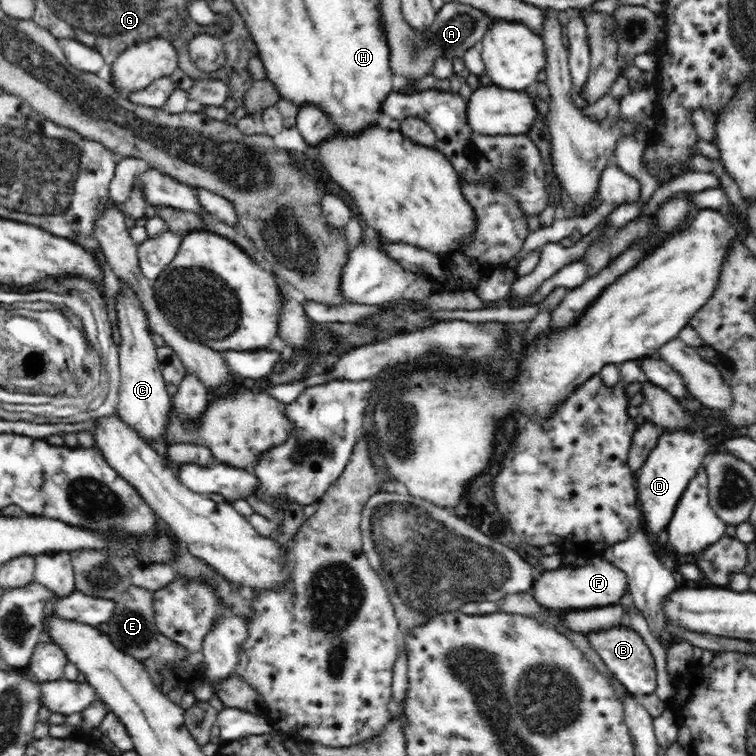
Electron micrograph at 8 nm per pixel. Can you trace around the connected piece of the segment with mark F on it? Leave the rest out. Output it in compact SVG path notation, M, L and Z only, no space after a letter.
M603 558L588 560L584 566L558 568L544 572L534 582L534 598L548 610L585 610L618 604L620 597L628 591L627 575Z

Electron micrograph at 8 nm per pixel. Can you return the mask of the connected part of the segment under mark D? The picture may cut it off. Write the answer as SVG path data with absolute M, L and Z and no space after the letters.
M702 429L661 430L656 446L648 453L646 462L637 472L635 480L638 504L642 512L642 525L650 535L657 535L658 532L666 530L682 493L703 466L710 448L712 444Z

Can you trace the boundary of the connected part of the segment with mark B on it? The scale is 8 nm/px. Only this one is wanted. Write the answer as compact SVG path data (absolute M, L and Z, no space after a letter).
M627 625L612 627L608 631L590 631L585 637L628 693L639 697L655 692L657 687L655 658L642 636L634 629L630 629Z

